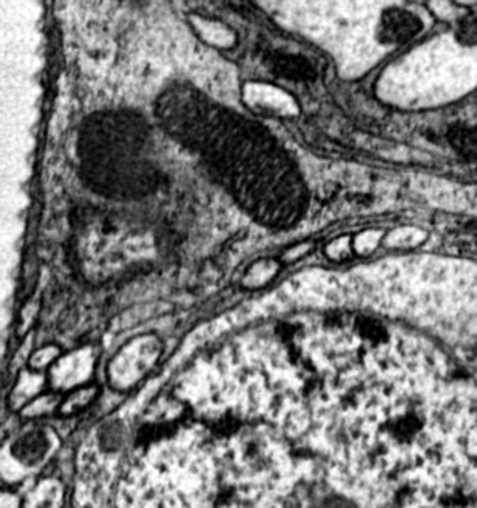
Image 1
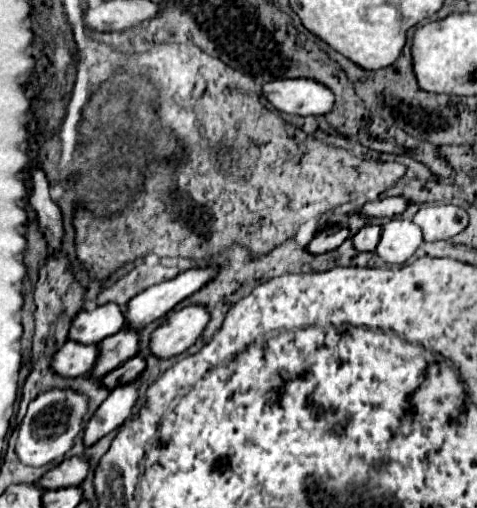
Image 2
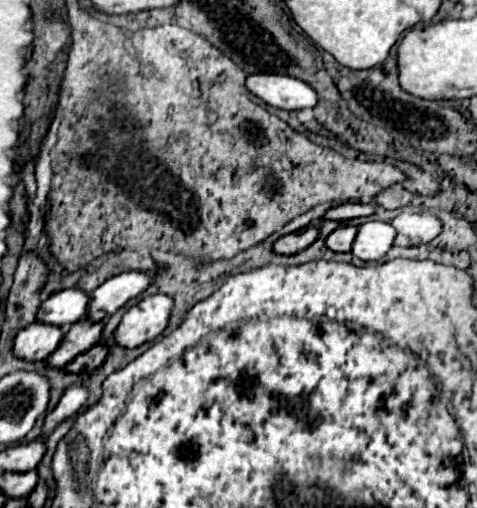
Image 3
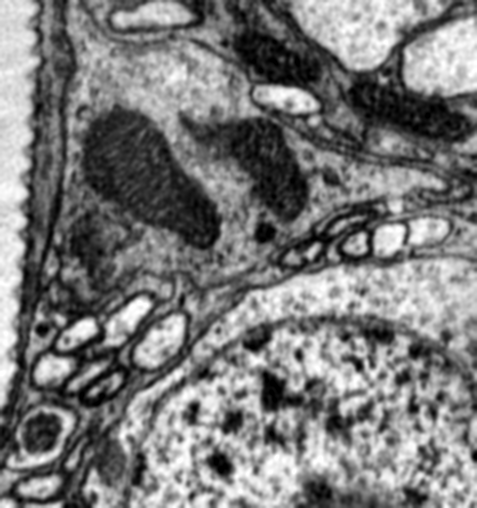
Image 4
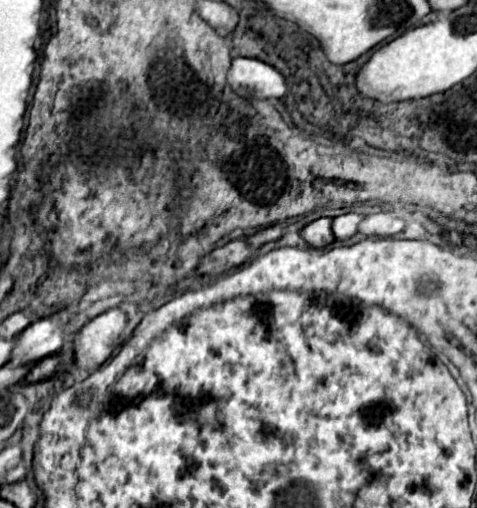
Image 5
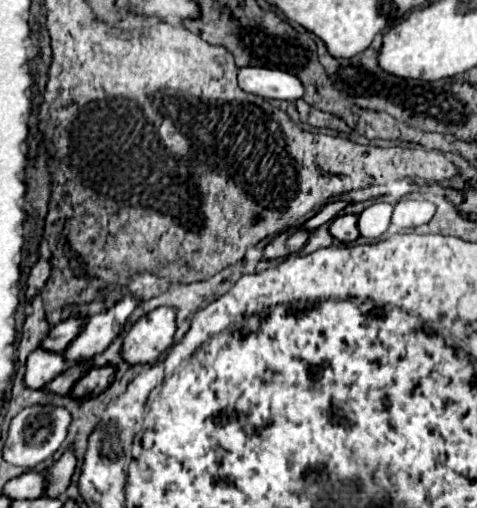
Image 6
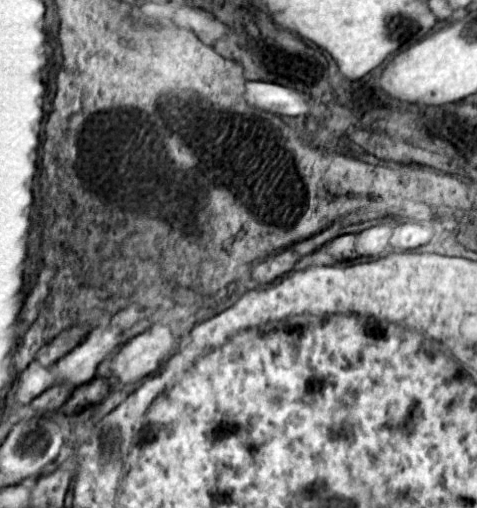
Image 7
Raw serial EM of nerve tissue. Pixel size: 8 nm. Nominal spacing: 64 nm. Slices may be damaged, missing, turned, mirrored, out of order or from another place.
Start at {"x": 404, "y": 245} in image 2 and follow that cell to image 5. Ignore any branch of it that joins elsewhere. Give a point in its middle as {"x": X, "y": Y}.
{"x": 344, "y": 227}

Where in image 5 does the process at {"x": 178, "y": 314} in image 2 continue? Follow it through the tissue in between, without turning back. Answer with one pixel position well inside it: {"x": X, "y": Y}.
{"x": 94, "y": 345}

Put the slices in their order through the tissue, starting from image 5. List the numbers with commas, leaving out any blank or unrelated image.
5, 1, 7, 6, 4, 3, 2

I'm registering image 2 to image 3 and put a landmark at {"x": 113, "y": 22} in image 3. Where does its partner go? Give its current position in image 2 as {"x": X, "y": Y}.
{"x": 119, "y": 40}

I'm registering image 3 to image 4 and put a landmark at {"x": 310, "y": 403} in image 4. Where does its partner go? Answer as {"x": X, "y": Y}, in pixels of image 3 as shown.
{"x": 280, "y": 397}

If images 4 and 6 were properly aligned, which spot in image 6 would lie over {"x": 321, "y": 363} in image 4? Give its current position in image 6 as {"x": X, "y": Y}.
{"x": 319, "y": 346}

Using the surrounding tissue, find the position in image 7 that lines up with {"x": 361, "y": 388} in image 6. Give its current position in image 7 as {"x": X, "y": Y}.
{"x": 362, "y": 406}

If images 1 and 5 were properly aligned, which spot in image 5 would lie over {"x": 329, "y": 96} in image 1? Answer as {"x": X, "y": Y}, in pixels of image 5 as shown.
{"x": 319, "y": 78}

